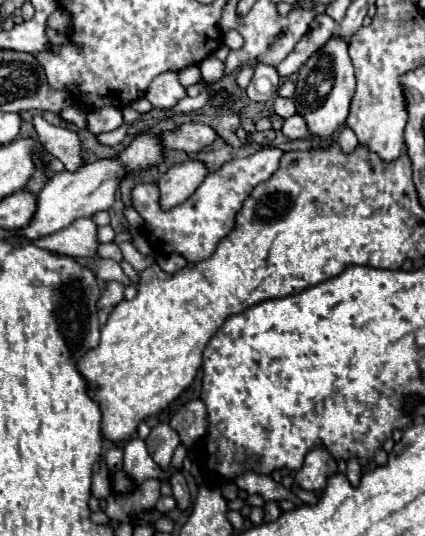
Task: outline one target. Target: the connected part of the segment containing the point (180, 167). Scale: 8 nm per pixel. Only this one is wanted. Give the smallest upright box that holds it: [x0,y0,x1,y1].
[160,160,208,210]

